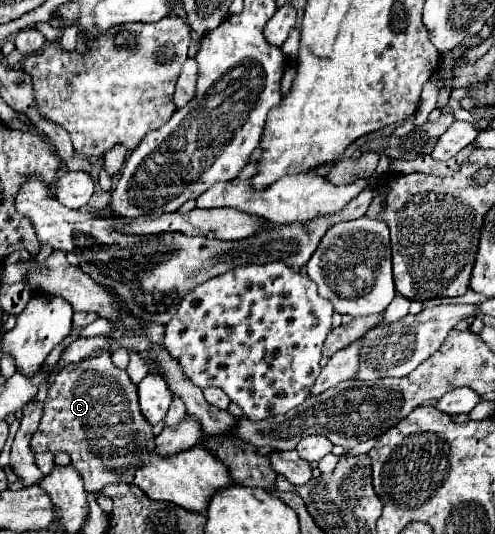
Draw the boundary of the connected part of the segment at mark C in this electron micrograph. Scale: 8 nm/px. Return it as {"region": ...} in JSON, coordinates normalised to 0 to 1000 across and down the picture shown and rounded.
{"region":[[[190,659],[186,667],[166,670],[162,678],[133,682],[125,693],[113,697],[89,749],[81,798],[69,809],[61,835],[69,846],[137,846],[145,873],[170,895],[174,921],[202,921],[214,906],[255,903],[287,914],[287,921],[295,921],[295,929],[303,929],[307,936],[335,936],[388,959],[412,959],[428,921],[465,906],[461,876],[420,839],[408,839],[408,831],[396,831],[392,839],[380,839],[376,846],[360,846],[352,854],[319,854],[319,846],[311,846],[311,824],[315,816],[307,813],[307,798],[283,772],[275,719],[263,712],[255,693],[226,682],[222,659]]]}

